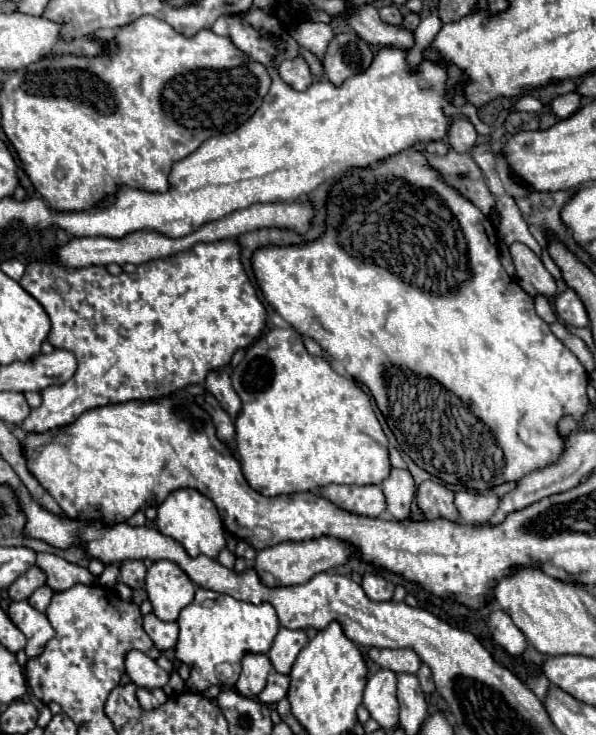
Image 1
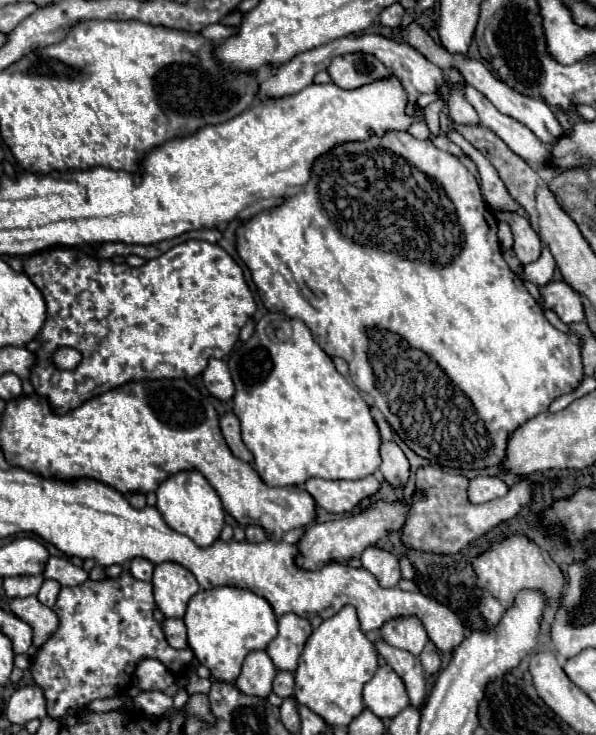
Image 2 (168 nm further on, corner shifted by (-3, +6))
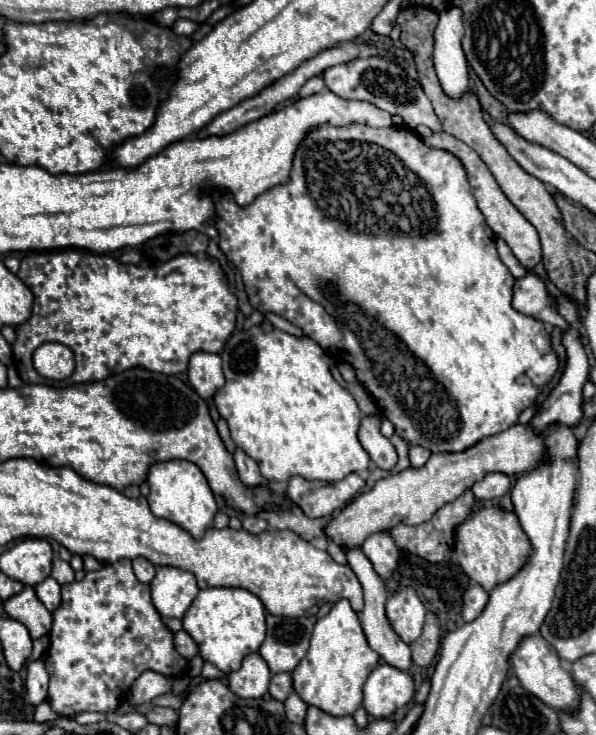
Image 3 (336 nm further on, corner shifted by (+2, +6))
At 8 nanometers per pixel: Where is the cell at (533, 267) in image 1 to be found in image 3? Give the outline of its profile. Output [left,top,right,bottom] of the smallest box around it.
[427,133,541,269]

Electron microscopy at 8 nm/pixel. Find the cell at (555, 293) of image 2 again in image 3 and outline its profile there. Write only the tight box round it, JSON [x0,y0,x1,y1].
[513,273,569,329]

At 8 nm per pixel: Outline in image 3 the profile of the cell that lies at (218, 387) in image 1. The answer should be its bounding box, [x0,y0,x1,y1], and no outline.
[187,351,223,399]

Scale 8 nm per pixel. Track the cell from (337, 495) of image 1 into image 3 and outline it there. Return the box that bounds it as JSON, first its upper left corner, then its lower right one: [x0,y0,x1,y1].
[287,473,365,517]

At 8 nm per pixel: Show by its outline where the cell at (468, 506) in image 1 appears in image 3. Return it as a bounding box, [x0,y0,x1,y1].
[471,473,509,499]

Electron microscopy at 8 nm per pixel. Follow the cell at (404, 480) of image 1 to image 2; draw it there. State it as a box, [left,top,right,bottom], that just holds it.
[380,441,410,485]

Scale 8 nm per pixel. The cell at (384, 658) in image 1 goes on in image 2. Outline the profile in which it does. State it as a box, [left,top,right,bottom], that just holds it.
[378,615,428,655]

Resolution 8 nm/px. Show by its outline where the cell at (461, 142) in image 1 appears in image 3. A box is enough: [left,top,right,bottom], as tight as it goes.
[433,7,469,99]

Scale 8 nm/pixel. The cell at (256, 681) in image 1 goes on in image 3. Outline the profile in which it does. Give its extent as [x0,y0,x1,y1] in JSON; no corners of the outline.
[229,653,271,699]

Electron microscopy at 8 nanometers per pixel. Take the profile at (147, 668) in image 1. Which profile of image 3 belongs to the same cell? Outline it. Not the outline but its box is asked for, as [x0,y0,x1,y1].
[129,671,171,705]

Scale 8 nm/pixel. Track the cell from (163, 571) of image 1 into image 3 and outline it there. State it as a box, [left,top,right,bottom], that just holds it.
[151,567,199,617]

